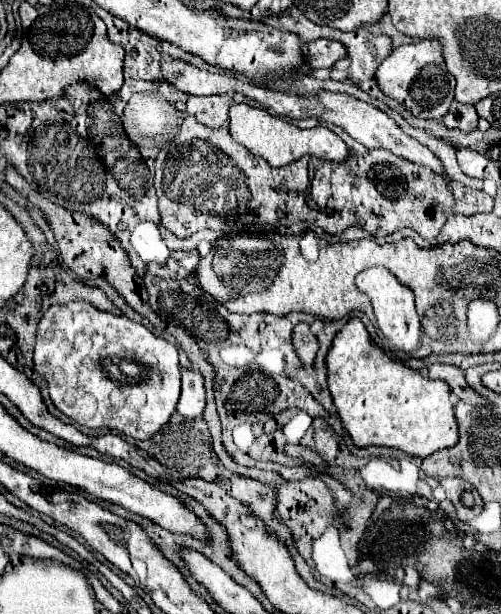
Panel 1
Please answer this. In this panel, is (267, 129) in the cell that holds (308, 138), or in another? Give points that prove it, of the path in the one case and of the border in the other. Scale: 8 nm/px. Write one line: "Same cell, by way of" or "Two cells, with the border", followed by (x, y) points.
Same cell, by way of (283, 141)

